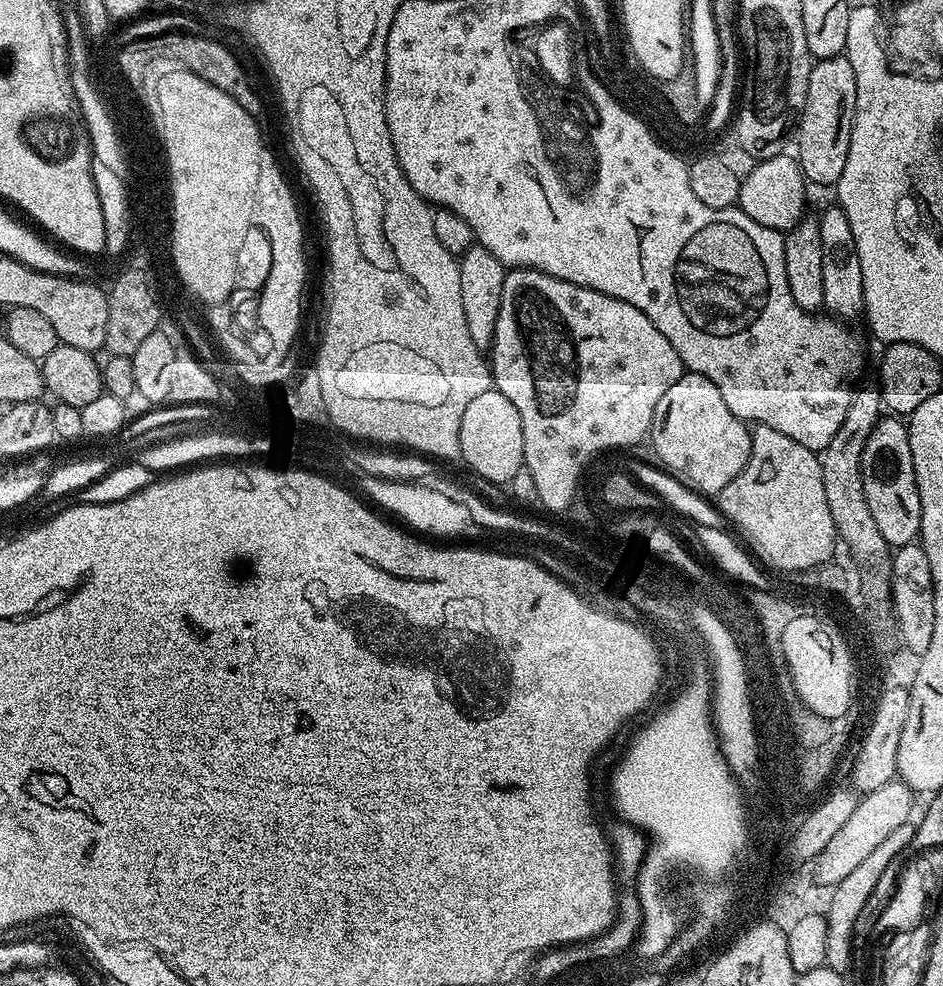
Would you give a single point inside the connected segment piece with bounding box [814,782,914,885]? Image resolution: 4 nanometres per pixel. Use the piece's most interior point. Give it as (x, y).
(879, 813)

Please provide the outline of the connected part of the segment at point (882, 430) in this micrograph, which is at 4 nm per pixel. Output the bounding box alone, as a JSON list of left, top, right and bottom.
[860,414,922,549]

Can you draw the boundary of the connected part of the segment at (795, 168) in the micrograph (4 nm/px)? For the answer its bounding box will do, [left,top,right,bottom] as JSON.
[738,154,806,234]

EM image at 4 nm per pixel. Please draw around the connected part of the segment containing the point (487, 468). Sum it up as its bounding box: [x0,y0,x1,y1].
[460,392,524,485]

